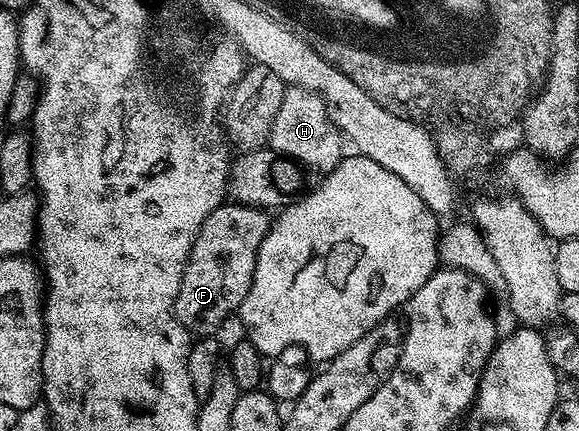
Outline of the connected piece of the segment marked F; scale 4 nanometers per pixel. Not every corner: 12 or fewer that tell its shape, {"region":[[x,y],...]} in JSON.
{"region":[[218,205],[187,256],[175,314],[214,334],[253,283],[264,210]]}

